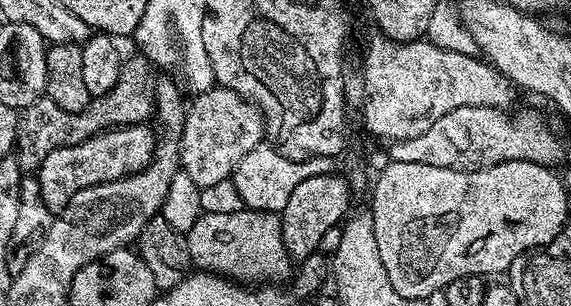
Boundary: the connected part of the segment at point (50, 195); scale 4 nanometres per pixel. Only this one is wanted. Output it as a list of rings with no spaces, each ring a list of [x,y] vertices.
[[[121,127],[119,129],[106,129],[104,132],[86,139],[82,143],[74,143],[70,147],[58,147],[58,151],[50,151],[46,159],[42,159],[40,168],[34,180],[40,186],[42,203],[53,215],[62,212],[86,187],[101,185],[107,181],[117,181],[119,177],[126,177],[144,168],[146,153],[140,150],[140,145],[148,141],[148,137],[136,127]]]

